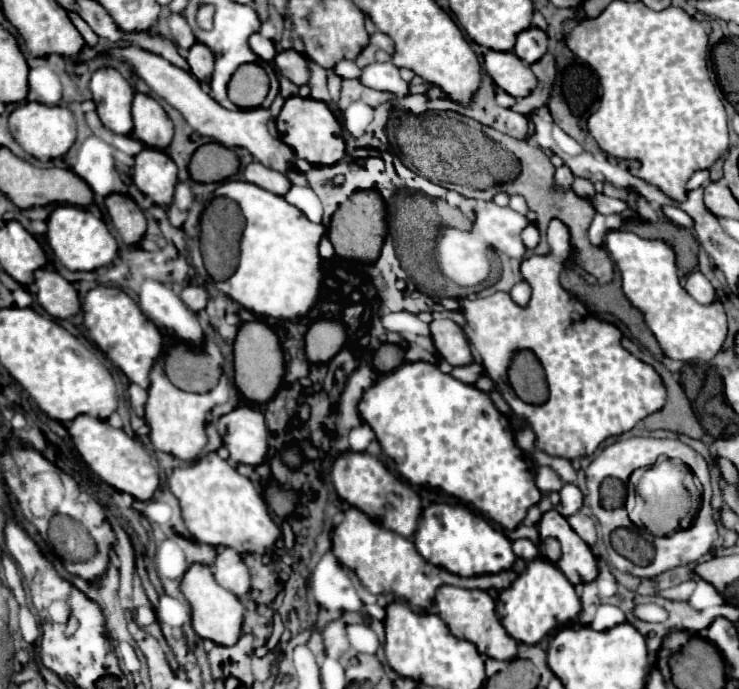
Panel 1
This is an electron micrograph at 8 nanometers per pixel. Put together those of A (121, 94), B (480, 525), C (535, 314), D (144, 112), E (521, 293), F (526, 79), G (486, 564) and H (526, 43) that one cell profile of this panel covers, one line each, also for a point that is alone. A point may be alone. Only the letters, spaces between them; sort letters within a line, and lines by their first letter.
A
B G
C
D
E
F
H

